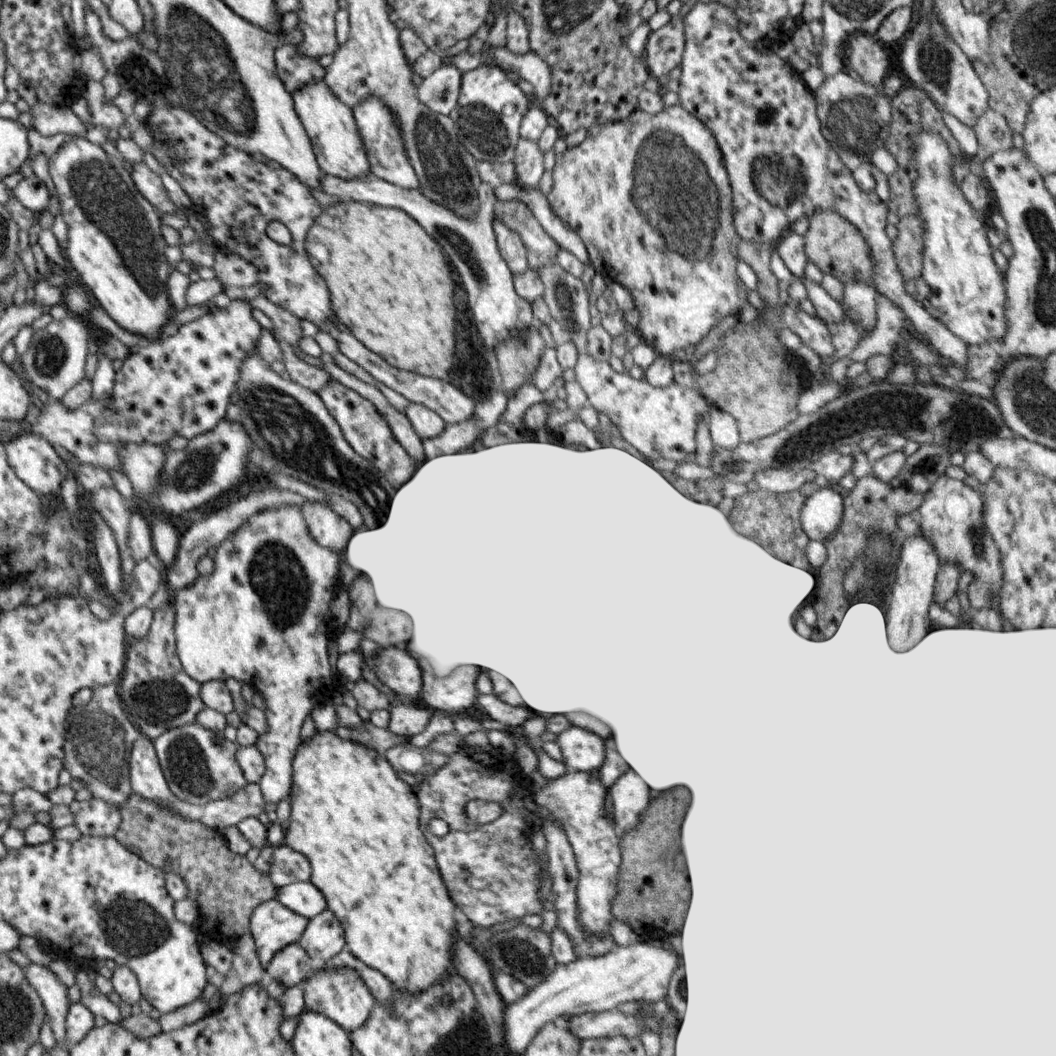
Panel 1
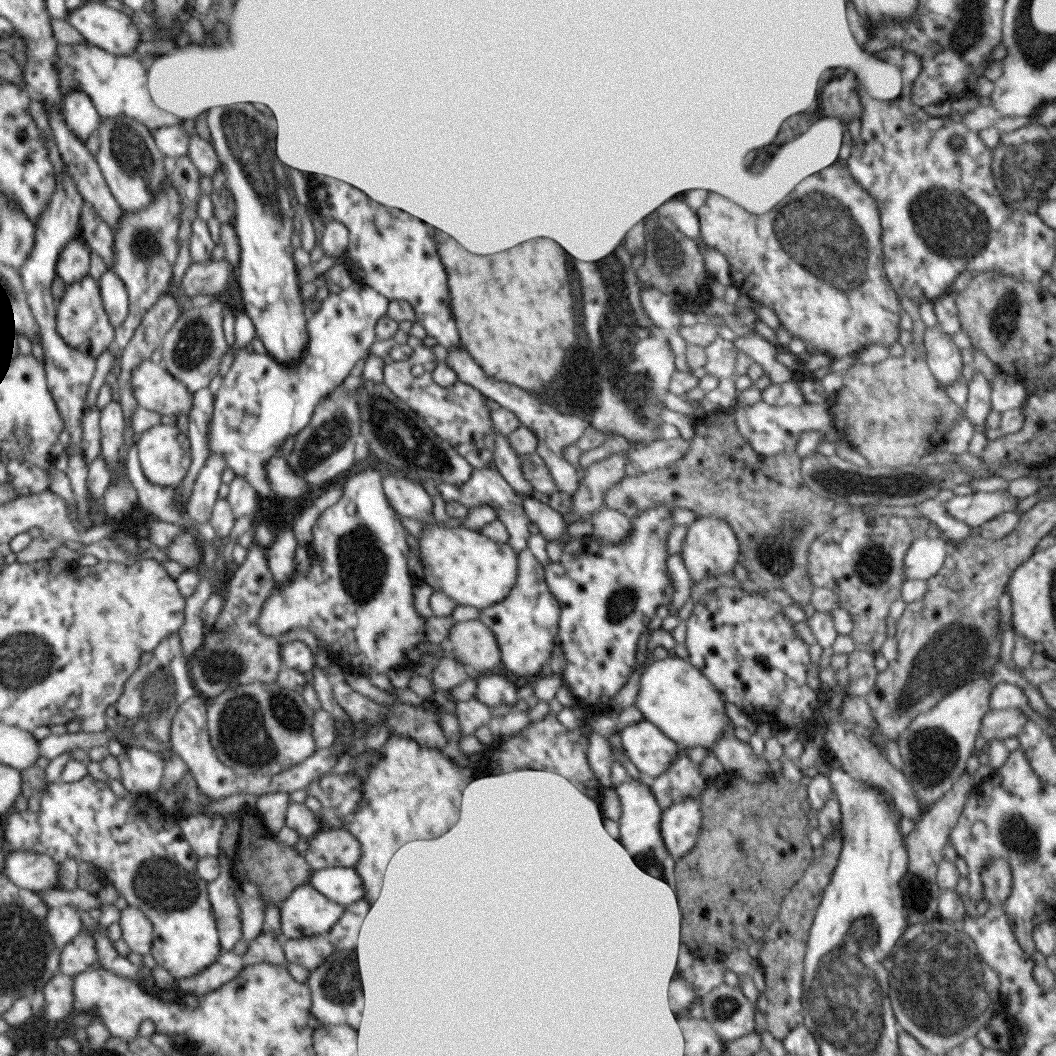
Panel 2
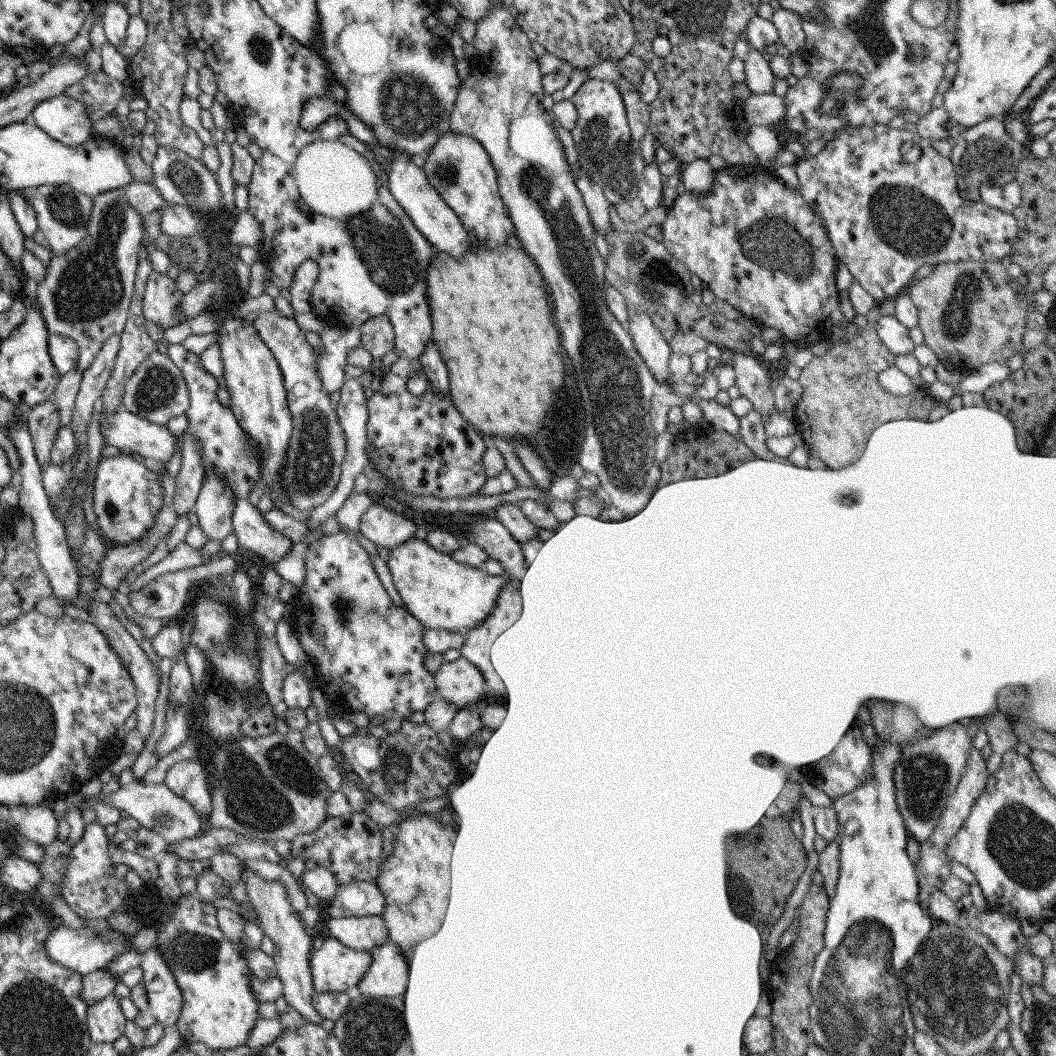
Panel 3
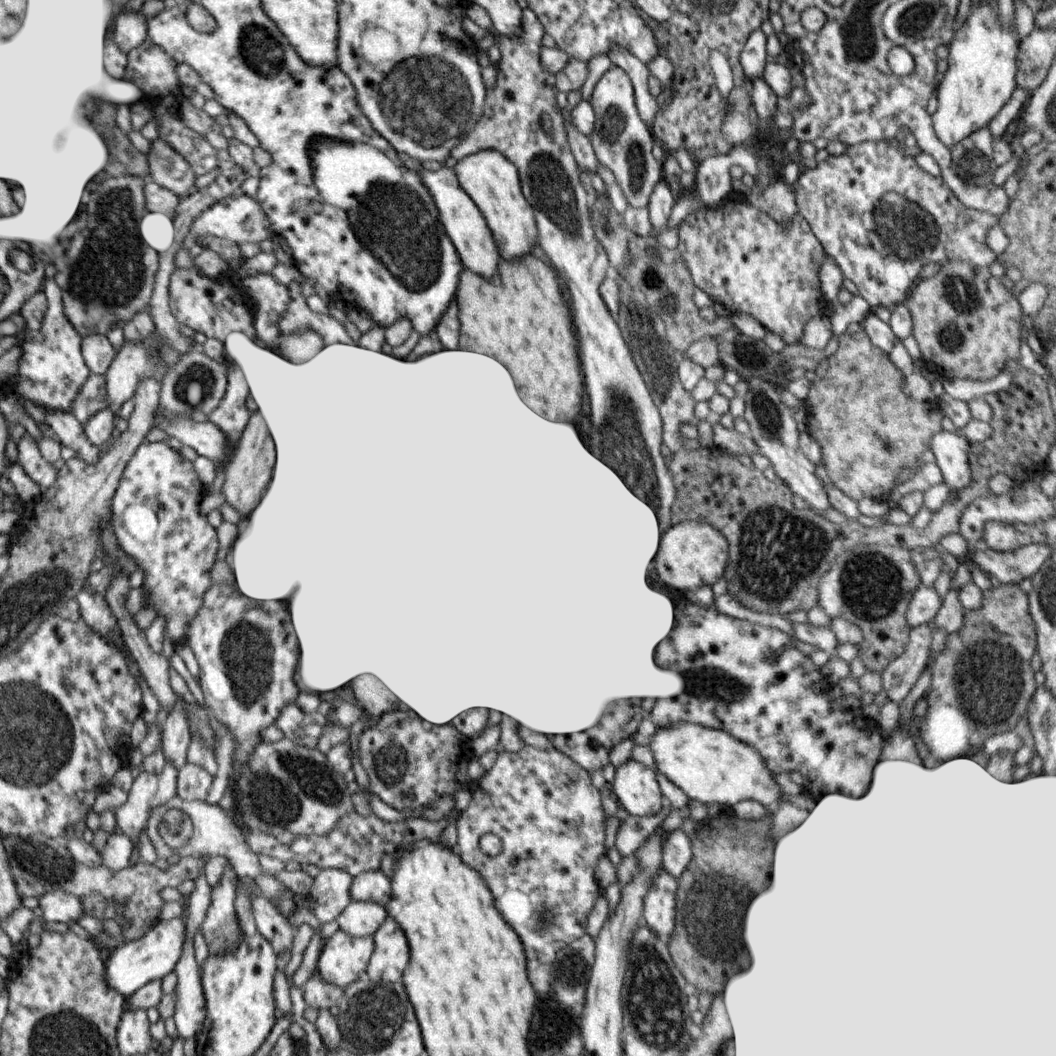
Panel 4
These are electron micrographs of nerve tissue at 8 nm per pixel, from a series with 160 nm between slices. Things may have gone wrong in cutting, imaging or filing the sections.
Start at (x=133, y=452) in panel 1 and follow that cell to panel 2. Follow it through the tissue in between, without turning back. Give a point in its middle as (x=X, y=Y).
(x=283, y=482)

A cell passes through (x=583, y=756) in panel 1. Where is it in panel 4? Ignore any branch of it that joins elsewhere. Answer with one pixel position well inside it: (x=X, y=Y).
(x=637, y=791)

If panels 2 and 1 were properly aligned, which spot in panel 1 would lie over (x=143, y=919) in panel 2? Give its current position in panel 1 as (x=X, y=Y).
(x=138, y=965)

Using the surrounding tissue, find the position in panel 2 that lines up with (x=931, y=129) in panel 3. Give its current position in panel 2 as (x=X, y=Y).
(x=983, y=124)

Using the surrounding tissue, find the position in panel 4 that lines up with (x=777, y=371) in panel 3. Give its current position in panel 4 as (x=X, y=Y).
(x=770, y=386)

